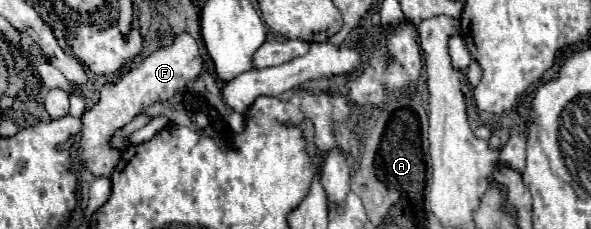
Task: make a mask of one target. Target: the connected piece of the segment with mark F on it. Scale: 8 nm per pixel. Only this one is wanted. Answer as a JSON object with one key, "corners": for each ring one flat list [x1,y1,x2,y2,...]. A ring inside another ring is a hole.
{"corners":[[176,34,174,42,164,48,158,48,154,54,144,58,134,70,126,72,114,84,104,86,100,92,100,102,84,112,82,116,82,142,80,142,80,160,88,166,88,170,96,176,110,176,121,158,122,153,110,146,110,136,114,130,128,124,154,102,167,101,178,92,184,90,190,82,194,82,202,72,202,56,198,42,188,34]]}

